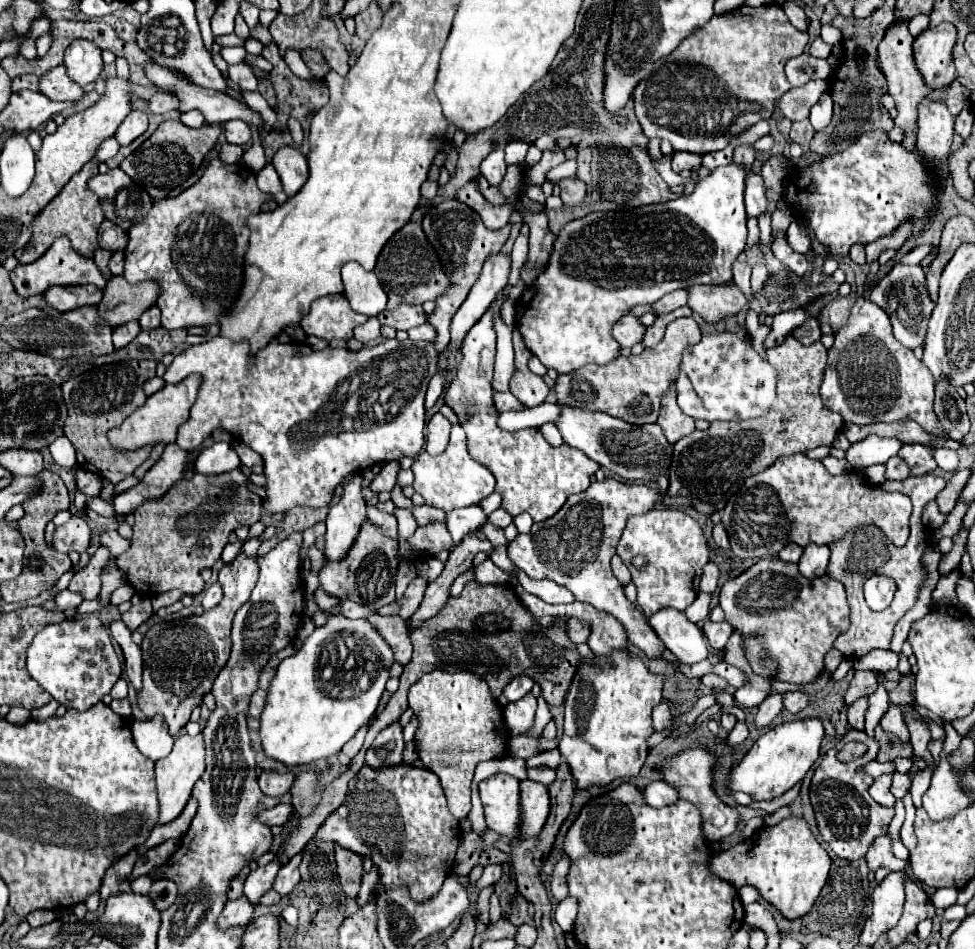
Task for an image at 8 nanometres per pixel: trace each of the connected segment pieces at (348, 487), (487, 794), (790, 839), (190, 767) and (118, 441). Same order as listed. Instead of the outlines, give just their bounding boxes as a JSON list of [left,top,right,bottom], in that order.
[[326,473,366,561],[478,773,520,839],[710,817,830,919],[156,735,206,825],[108,375,200,451]]

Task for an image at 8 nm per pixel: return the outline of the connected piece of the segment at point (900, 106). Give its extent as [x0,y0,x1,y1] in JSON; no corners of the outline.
[878,21,930,149]

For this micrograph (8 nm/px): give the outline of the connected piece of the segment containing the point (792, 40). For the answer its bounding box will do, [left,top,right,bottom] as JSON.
[634,3,808,155]

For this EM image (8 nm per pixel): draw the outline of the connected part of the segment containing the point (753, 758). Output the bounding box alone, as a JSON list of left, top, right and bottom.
[730,717,824,801]

